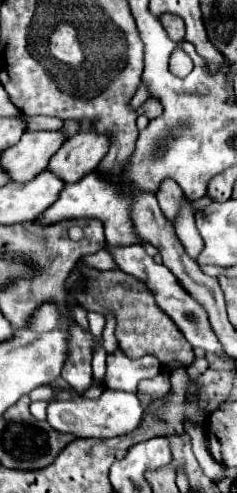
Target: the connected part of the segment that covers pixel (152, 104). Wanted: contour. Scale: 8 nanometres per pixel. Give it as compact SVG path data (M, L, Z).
M149 98L149 100L147 100L147 102L145 102L137 112L139 112L139 114L145 114L147 118L157 118L157 116L161 114L161 110L163 110L163 108L159 106L159 100Z

